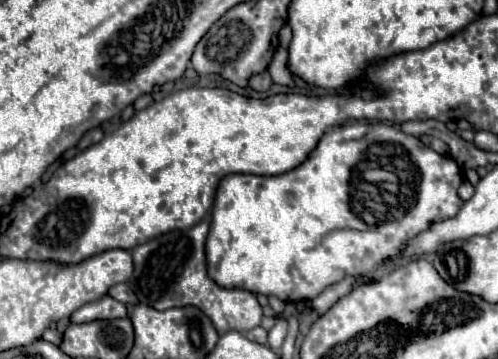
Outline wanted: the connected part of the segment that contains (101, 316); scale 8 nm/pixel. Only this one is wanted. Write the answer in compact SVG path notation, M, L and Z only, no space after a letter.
M104 296L96 302L88 302L80 306L76 312L72 312L70 322L72 324L84 324L92 320L112 320L112 318L124 318L126 306L122 302L116 302L112 296Z

